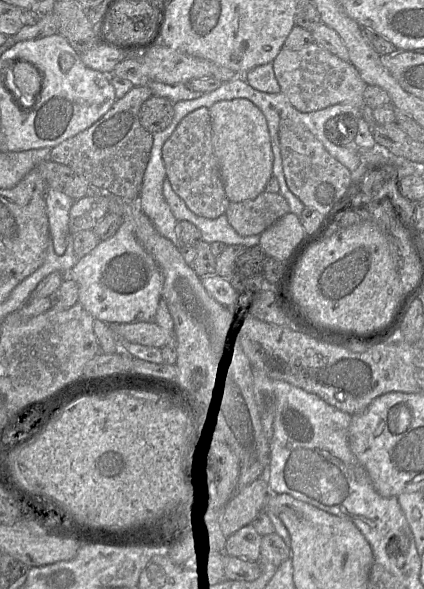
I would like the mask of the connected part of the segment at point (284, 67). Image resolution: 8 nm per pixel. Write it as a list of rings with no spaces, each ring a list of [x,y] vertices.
[[[316,43],[299,50],[283,47],[272,65],[281,92],[298,111],[306,113],[336,104],[347,104],[361,110],[362,117],[368,120],[372,109],[364,100],[366,82],[350,62],[340,59],[324,47]]]

